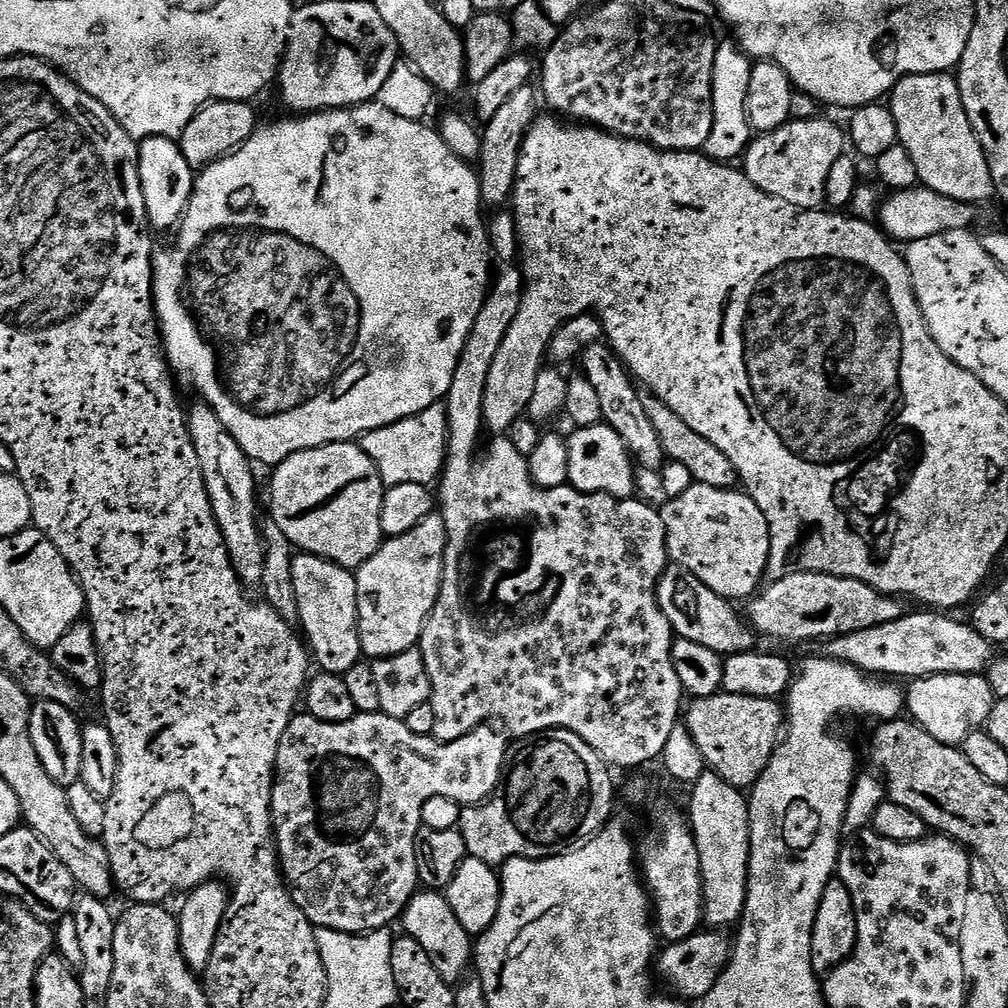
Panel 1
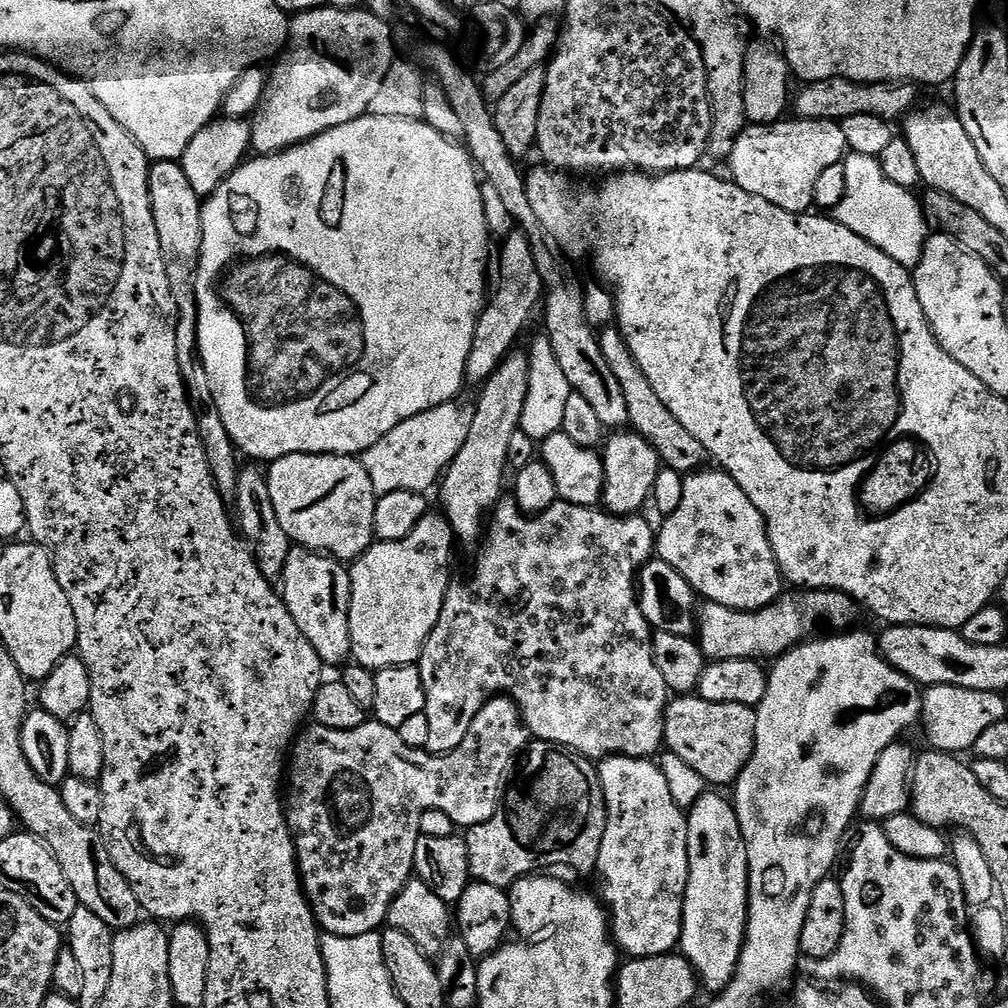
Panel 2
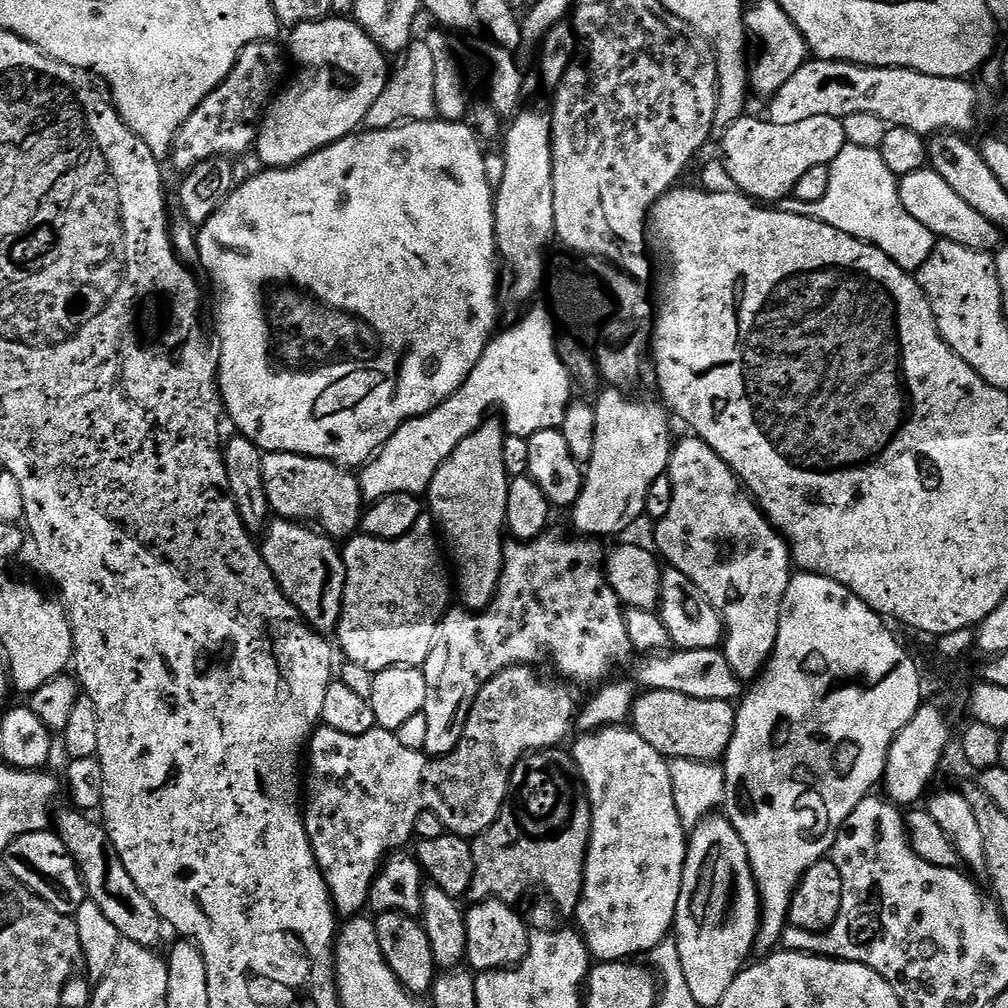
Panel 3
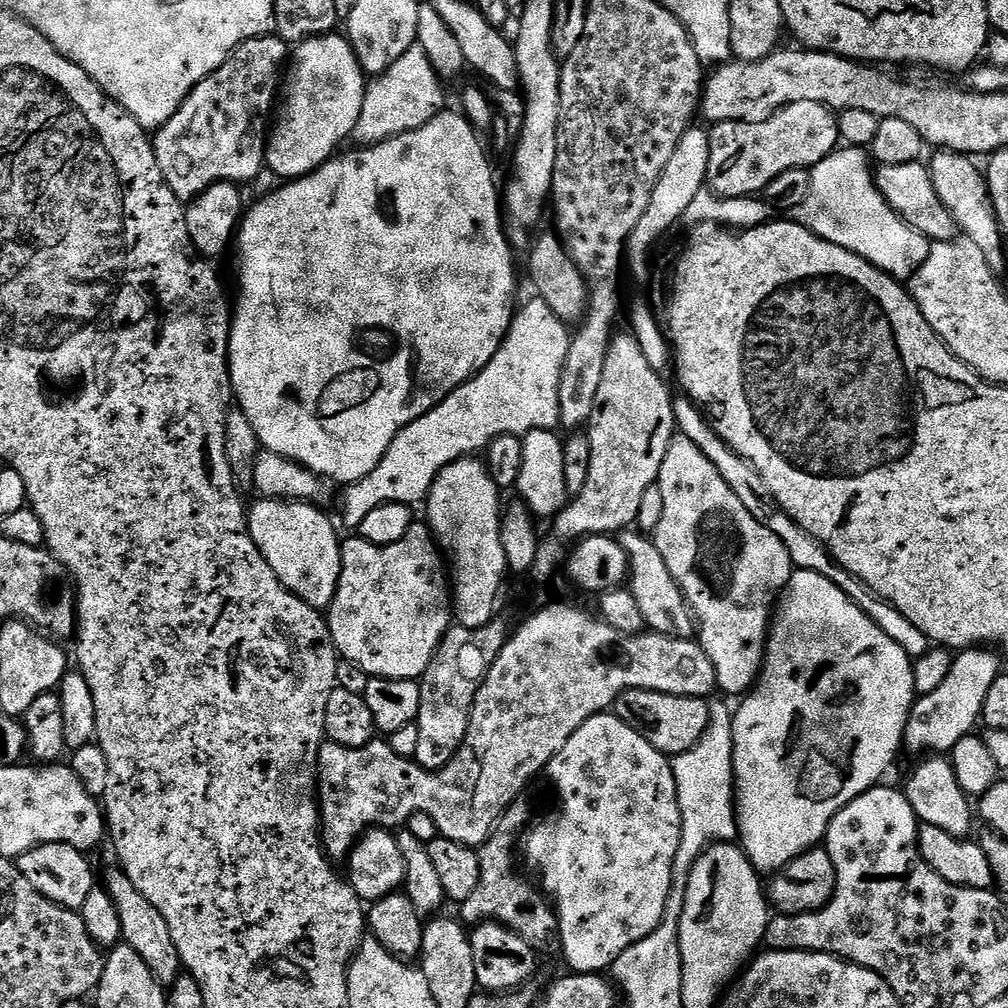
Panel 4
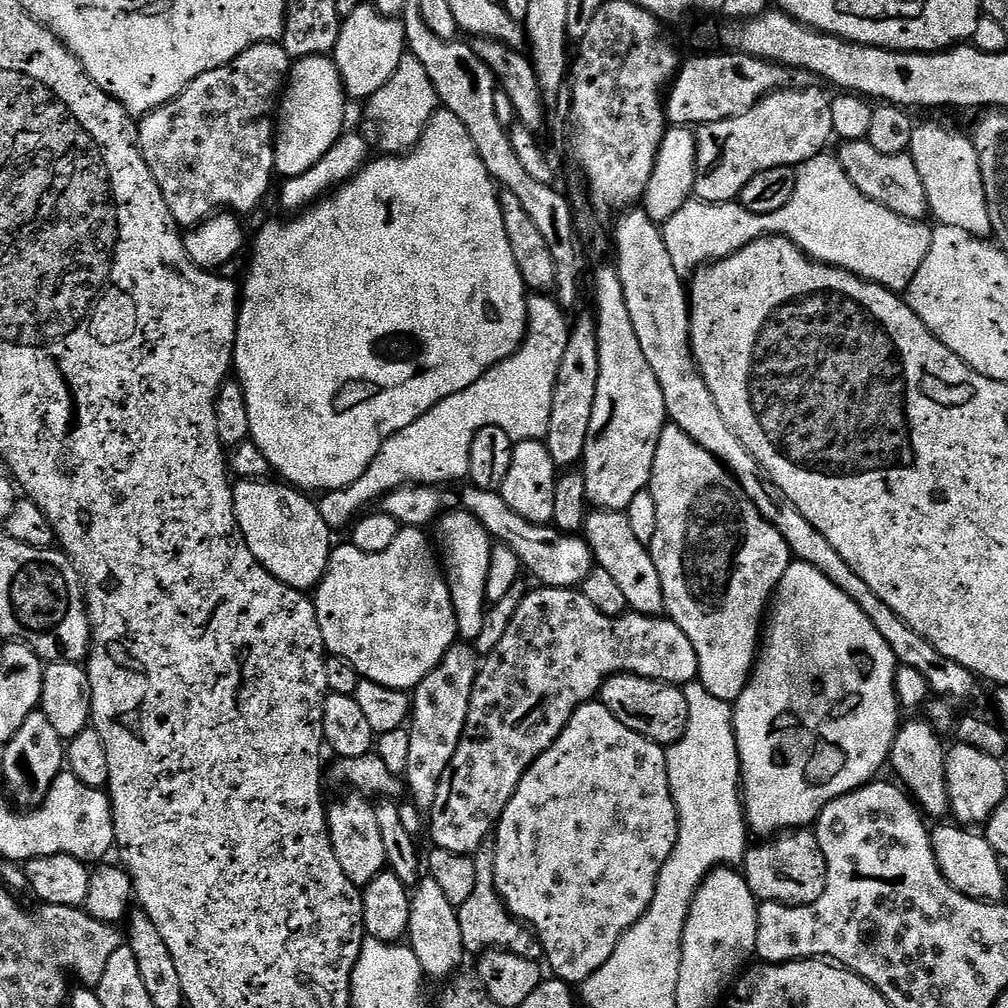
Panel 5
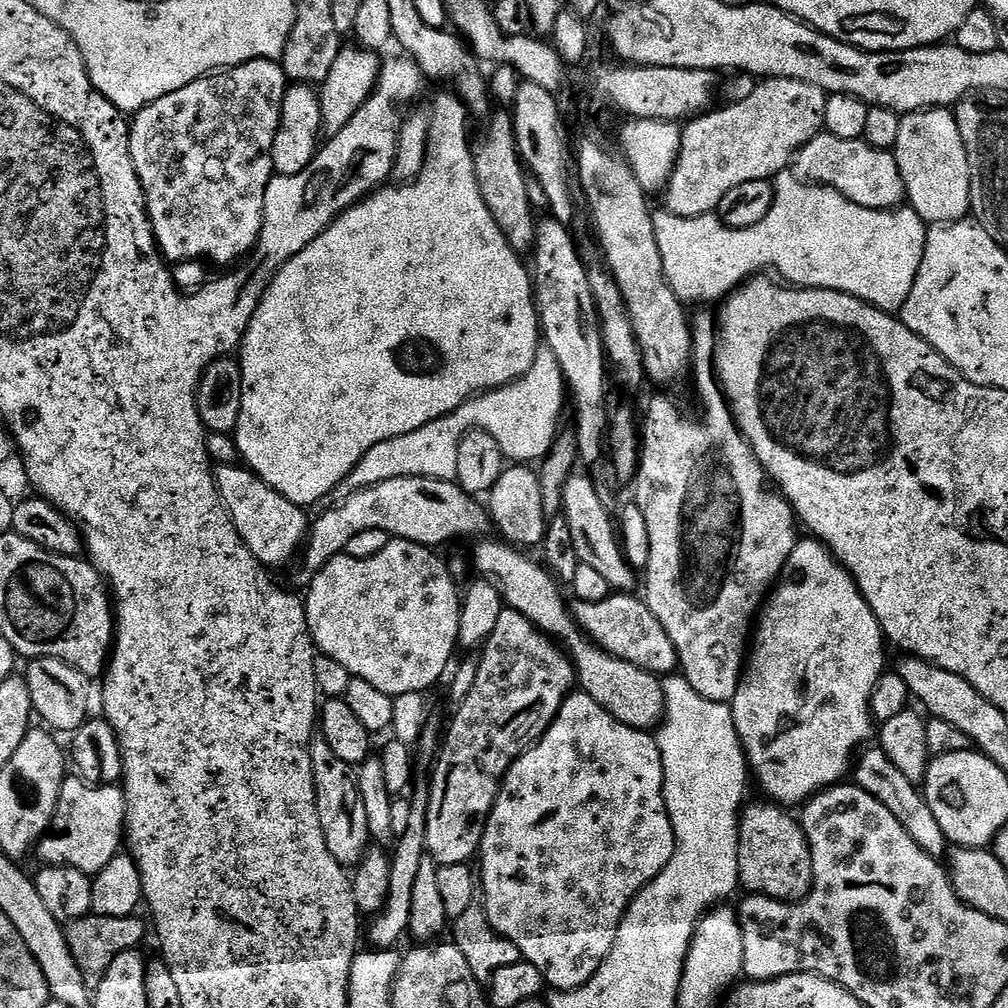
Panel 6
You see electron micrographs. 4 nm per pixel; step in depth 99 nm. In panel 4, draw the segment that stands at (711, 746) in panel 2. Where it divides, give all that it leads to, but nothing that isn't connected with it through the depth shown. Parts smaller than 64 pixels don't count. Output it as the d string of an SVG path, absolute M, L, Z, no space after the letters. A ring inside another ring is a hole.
M629 688L616 699L614 715L626 722L630 730L642 734L642 738L646 738L646 742L650 742L654 750L658 750L663 756L675 758L693 748L708 729L710 708L704 704L707 703L698 696L675 696L641 688Z

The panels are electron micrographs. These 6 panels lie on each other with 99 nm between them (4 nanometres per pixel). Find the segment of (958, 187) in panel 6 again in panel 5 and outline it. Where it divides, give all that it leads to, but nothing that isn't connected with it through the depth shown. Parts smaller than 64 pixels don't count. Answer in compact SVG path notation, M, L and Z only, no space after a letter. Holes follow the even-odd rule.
M920 124L914 130L912 141L908 147L912 157L914 170L922 180L922 190L926 194L926 202L931 219L936 219L937 225L958 226L958 230L966 230L971 236L987 237L992 231L990 214L986 210L986 194L982 186L982 170L978 166L978 154L972 144L971 135L963 136L944 124Z

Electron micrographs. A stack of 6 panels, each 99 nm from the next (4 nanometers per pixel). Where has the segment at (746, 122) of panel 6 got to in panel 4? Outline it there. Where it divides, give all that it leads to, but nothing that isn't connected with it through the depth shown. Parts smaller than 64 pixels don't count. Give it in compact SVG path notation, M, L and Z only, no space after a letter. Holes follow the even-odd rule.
M816 102L789 104L769 120L758 124L742 122L721 122L711 129L709 135L709 170L707 187L720 198L749 198L763 193L764 187L782 174L803 168L811 170L818 162L825 160L830 153L837 151L841 143L840 131L836 125L837 113L833 109Z

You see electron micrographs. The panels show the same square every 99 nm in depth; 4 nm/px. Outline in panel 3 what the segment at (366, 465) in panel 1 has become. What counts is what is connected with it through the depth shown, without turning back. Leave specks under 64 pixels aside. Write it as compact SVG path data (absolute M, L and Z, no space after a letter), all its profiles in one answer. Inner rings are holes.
M265 452L262 462L262 478L266 482L266 494L273 513L281 519L293 519L297 522L317 518L317 525L329 536L338 539L351 537L361 525L364 499L360 482L355 473L347 467L331 460L315 459L313 456L295 455L292 452Z

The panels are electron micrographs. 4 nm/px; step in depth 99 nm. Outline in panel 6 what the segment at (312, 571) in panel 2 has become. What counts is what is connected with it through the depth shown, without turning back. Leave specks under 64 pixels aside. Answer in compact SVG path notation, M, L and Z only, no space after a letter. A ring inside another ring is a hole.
M239 463L221 464L215 469L214 475L228 517L234 522L242 542L261 565L284 564L296 551L301 551L310 532L310 520L304 517L305 509L301 505L278 494L278 490L261 480L251 468Z

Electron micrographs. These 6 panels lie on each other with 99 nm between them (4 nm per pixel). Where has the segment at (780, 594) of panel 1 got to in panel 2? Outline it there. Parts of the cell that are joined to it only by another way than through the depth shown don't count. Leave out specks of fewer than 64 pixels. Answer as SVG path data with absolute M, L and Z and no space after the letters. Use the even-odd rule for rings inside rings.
M821 588L819 590L792 590L792 593L781 594L773 604L767 604L765 608L759 608L754 612L743 612L738 608L713 604L711 602L703 605L705 608L700 612L700 636L698 643L700 651L704 653L709 661L725 660L726 658L746 658L754 660L757 658L775 658L783 652L789 652L793 646L801 643L813 635L812 623L821 620L824 624L844 624L840 626L852 626L856 620L857 601L845 592L839 592L835 588Z

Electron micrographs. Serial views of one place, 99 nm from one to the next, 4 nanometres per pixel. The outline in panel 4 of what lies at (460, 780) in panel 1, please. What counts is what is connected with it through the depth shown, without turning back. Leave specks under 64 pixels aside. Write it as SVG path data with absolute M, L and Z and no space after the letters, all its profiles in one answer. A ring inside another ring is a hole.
M374 738L360 748L342 747L328 740L319 750L322 847L333 861L347 861L357 840L373 826L392 826L395 820L407 822L415 812L425 812L435 824L440 820L436 808L444 808L444 780L448 780L448 771L441 768L437 773L427 772L411 759L393 752L391 743L380 740L383 739Z

